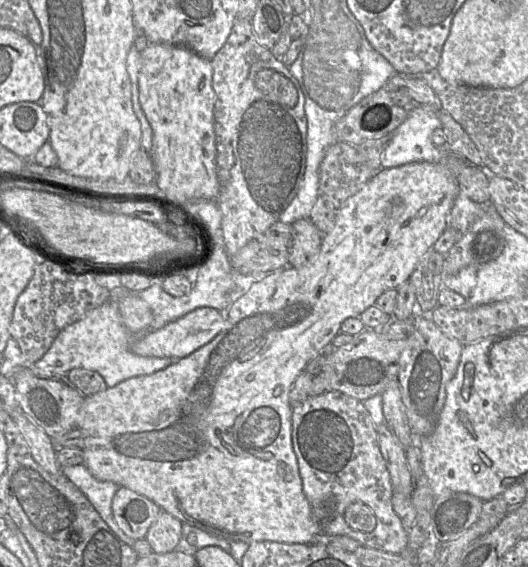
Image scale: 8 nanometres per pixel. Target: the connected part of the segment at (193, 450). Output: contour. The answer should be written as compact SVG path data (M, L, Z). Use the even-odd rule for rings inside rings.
M412 162L405 165L401 165L393 168L381 168L375 175L353 196L346 200L346 202L336 211L335 216L335 225L333 229L327 234L323 235L320 251L316 259L302 268L293 268L286 266L276 273L273 273L265 278L259 279L254 282L249 290L238 297L228 308L228 317L225 323L225 328L216 335L210 342L200 347L190 355L181 358L175 364L170 365L169 367L159 370L150 375L141 375L137 377L132 377L127 380L122 381L114 387L107 387L106 390L98 392L94 395L87 396L84 399L80 413L78 415L78 425L77 427L83 430L85 434L84 447L82 448L84 453L84 463L90 473L96 479L100 481L109 481L117 484L118 486L126 487L132 491L147 497L156 503L162 511L165 511L175 518L177 518L182 523L189 524L194 526L206 533L211 535L227 539L228 541L241 541L247 544L257 543L261 541L271 541L285 544L309 544L314 535L320 533L316 523L312 518L312 512L310 505L303 493L302 480L299 474L298 463L296 455L294 454L292 447L292 438L291 438L291 429L292 429L292 413L291 406L289 402L289 393L292 388L292 385L299 374L305 369L306 365L311 361L316 354L322 351L324 348L331 346L332 340L335 336L340 333L340 325L342 322L349 317L359 317L367 308L375 305L377 298L389 289L396 289L404 282L408 281L416 268L419 261L431 250L435 242L442 235L444 230L449 225L449 215L453 207L455 198L457 197L460 191L458 182L453 174L448 170L448 168L441 163L430 163L430 162Z

